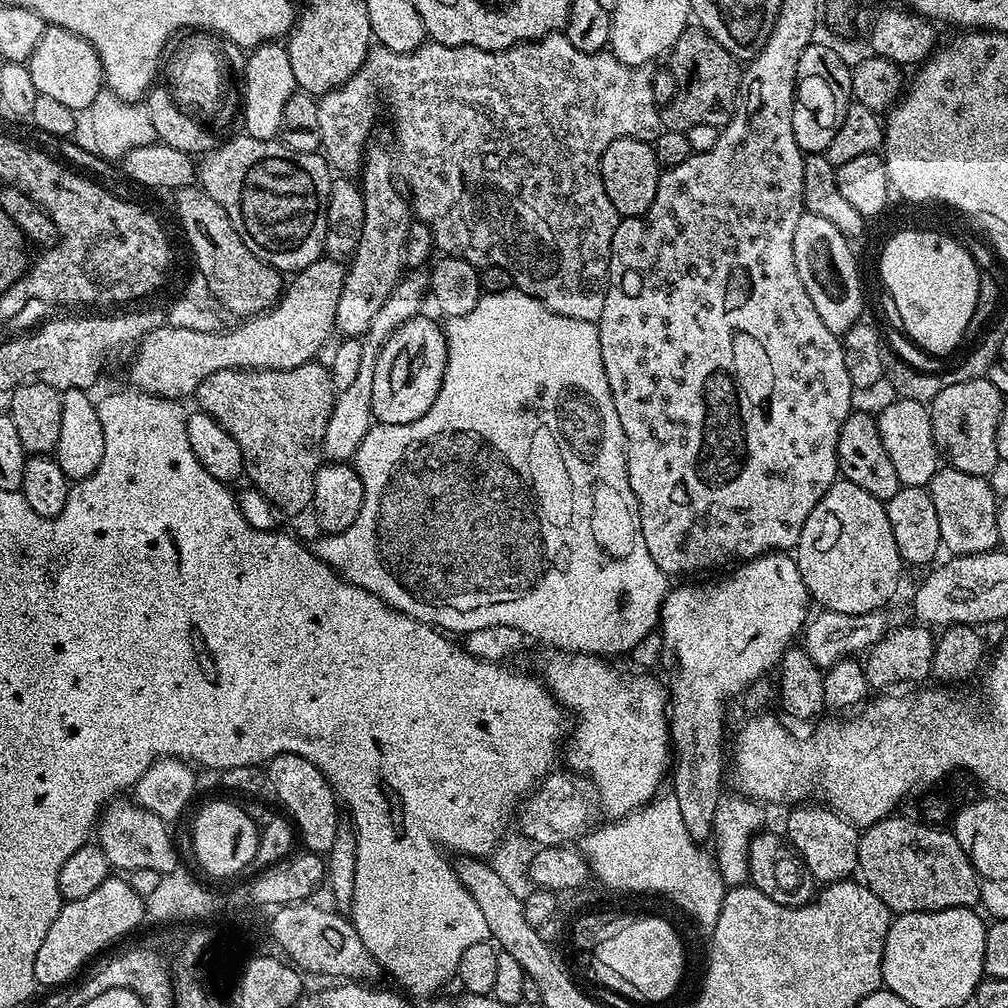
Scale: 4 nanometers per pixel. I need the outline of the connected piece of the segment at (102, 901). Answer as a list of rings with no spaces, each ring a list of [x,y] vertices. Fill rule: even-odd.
[[[109,878],[102,882],[102,886],[98,886],[98,890],[86,894],[86,898],[67,901],[61,907],[58,918],[50,922],[50,930],[46,930],[46,938],[42,938],[42,946],[38,946],[38,954],[34,958],[37,985],[67,985],[73,979],[71,976],[91,956],[98,955],[107,944],[122,939],[127,932],[132,932],[140,923],[145,923],[144,902],[145,897],[134,894],[124,878]]]

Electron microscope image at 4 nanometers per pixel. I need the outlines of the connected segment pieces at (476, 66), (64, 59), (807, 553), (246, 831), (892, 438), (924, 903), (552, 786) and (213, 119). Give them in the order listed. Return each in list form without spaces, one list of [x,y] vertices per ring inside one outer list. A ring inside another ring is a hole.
[[[563,31],[551,32],[540,40],[529,40],[515,44],[513,48],[491,52],[474,46],[446,46],[435,42],[425,42],[412,52],[395,52],[389,48],[373,46],[368,50],[368,57],[362,66],[345,82],[334,90],[325,92],[318,100],[318,123],[322,126],[322,155],[329,165],[340,174],[356,174],[361,171],[369,147],[368,135],[376,124],[376,111],[380,108],[380,96],[388,100],[392,107],[392,116],[396,119],[396,144],[400,147],[398,160],[404,163],[404,176],[408,179],[406,192],[410,197],[413,217],[426,225],[432,235],[433,245],[443,255],[457,256],[466,262],[475,264],[477,269],[501,268],[512,275],[512,283],[521,292],[530,294],[542,301],[552,312],[562,314],[566,318],[599,321],[602,306],[606,302],[608,289],[608,271],[610,270],[610,254],[614,242],[614,230],[621,217],[614,210],[614,202],[610,202],[610,194],[606,194],[606,186],[602,186],[600,163],[602,154],[606,154],[606,146],[610,142],[618,142],[618,138],[638,138],[655,141],[661,131],[661,105],[656,105],[656,92],[652,89],[652,76],[647,67],[632,67],[621,62],[611,50],[599,52],[583,52],[569,42]]]
[[[45,27],[42,42],[34,49],[34,54],[26,62],[31,91],[36,95],[54,98],[68,106],[75,114],[88,110],[94,98],[105,87],[104,67],[100,65],[98,54],[90,42],[65,28]]]
[[[840,478],[835,484],[830,486],[830,490],[826,490],[826,494],[818,502],[818,506],[814,506],[814,510],[810,510],[810,518],[806,518],[806,526],[802,526],[802,534],[798,538],[794,549],[794,559],[798,570],[802,574],[802,582],[806,586],[809,597],[813,601],[820,603],[821,609],[837,612],[838,614],[850,614],[851,616],[861,616],[862,614],[870,614],[887,609],[888,603],[896,596],[896,591],[900,588],[900,568],[902,569],[902,561],[898,554],[898,546],[894,543],[894,530],[890,530],[890,518],[885,501],[874,498],[874,494],[866,494],[866,490],[862,490],[862,486],[854,486],[854,482]]]
[[[212,800],[190,823],[192,856],[212,876],[236,876],[256,859],[260,831],[239,803]]]
[[[896,398],[893,401],[893,404],[886,405],[878,412],[876,425],[882,434],[882,446],[886,446],[886,454],[890,454],[890,462],[903,487],[925,487],[942,464],[942,456],[937,449],[932,429],[932,413],[925,405],[913,400]]]
[[[893,814],[860,833],[858,876],[893,914],[970,908],[979,901],[981,879],[951,831]]]
[[[553,770],[537,783],[534,791],[519,805],[519,831],[526,838],[533,839],[542,848],[568,846],[579,841],[580,837],[597,823],[598,801],[596,790],[585,776],[577,776],[571,770]]]
[[[192,30],[181,35],[175,44],[176,53],[168,64],[168,91],[172,93],[176,105],[190,114],[190,118],[194,118],[199,124],[207,124],[213,130],[221,130],[235,116],[237,119],[242,108],[242,94],[239,89],[232,88],[232,64],[224,53],[230,48],[228,41],[215,32]]]

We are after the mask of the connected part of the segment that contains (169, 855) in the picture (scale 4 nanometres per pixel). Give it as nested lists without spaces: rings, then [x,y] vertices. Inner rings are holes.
[[[117,798],[109,800],[104,805],[104,810],[100,813],[94,829],[94,840],[106,854],[109,865],[113,869],[121,868],[121,873],[127,874],[145,868],[146,870],[158,870],[163,874],[165,872],[175,872],[178,868],[176,841],[170,830],[168,833],[168,828],[169,825],[166,821],[158,818],[158,814],[150,814],[150,810],[146,810],[142,805],[137,804],[135,799]]]

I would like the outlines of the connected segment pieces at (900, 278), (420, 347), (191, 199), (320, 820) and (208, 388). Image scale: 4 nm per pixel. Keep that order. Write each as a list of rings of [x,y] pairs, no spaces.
[[[908,228],[905,232],[896,232],[884,244],[884,249],[880,252],[880,280],[884,283],[884,288],[888,291],[888,296],[892,299],[892,304],[896,307],[896,312],[900,315],[900,324],[903,335],[907,336],[917,348],[923,348],[925,352],[931,352],[937,358],[944,358],[947,352],[952,352],[959,346],[960,340],[965,339],[964,331],[966,326],[970,326],[970,318],[976,309],[978,294],[980,293],[981,269],[976,269],[976,260],[955,240],[952,236],[947,236],[944,232],[927,232],[924,228]]]
[[[421,314],[400,324],[382,346],[378,366],[374,366],[373,417],[381,424],[405,424],[422,418],[438,398],[447,361],[448,343],[439,323]]]
[[[199,186],[175,189],[176,216],[180,219],[180,228],[188,239],[188,248],[196,259],[196,268],[204,275],[208,283],[207,291],[214,297],[215,303],[225,313],[233,312],[236,318],[258,316],[268,311],[282,295],[281,273],[262,262],[238,238],[226,210],[210,198]]]
[[[279,752],[274,759],[268,761],[266,771],[270,778],[272,796],[280,799],[280,804],[285,813],[290,817],[298,840],[309,852],[327,854],[334,846],[334,838],[342,827],[342,820],[336,813],[338,796],[328,784],[328,779],[304,756]]]
[[[320,362],[294,366],[290,370],[269,368],[231,368],[210,374],[196,387],[195,407],[210,414],[242,450],[244,476],[251,487],[257,488],[274,507],[277,513],[296,516],[308,512],[314,494],[314,478],[322,467],[322,453],[326,438],[326,422],[334,410],[337,391],[332,386],[332,376]]]

